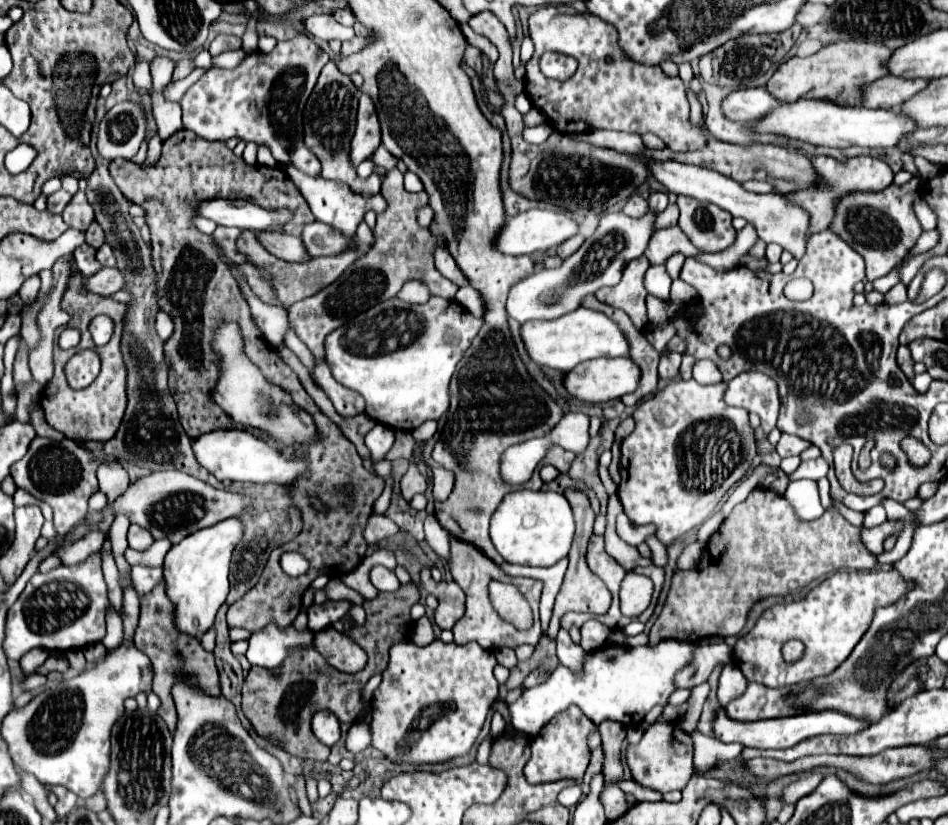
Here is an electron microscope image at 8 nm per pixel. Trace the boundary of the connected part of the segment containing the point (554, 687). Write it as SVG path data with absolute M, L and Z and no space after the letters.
M662 641L656 647L626 647L626 645L606 645L594 653L584 655L582 671L572 671L558 665L550 679L534 689L522 691L518 701L508 709L512 715L512 725L534 737L538 731L568 705L578 705L582 713L596 725L604 721L622 723L624 727L640 725L646 713L660 705L666 707L670 695L676 691L676 673L686 667L694 657L694 645L682 641Z

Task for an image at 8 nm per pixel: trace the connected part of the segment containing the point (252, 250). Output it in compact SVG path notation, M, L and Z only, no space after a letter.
M244 231L242 237L238 239L238 251L242 251L252 265L258 265L258 267L266 269L266 271L272 275L276 299L278 299L284 307L290 307L290 305L294 305L296 301L304 299L304 297L316 295L320 289L324 289L324 287L328 287L332 281L336 281L336 279L344 273L344 269L346 269L348 265L352 265L360 255L364 255L364 245L362 245L358 239L354 239L352 245L356 245L356 247L344 251L342 255L318 257L318 259L310 259L310 261L306 261L306 263L290 263L290 261L282 261L282 259L270 255L270 253L256 241L256 237L254 237L250 231Z

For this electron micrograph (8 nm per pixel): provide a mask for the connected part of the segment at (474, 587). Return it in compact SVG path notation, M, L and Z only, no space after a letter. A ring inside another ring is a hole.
M454 537L452 539L452 549L450 549L450 573L454 577L454 581L464 589L466 593L466 613L464 617L454 625L454 643L458 645L464 645L468 641L476 641L480 647L488 649L488 651L494 651L498 647L510 647L510 649L516 649L518 645L536 645L538 639L540 639L540 621L538 621L538 601L540 601L540 591L542 591L542 585L540 581L534 581L534 579L526 579L526 577L510 577L506 575L494 561L490 561L488 557L484 557L480 551L476 551L472 545L468 543L462 543ZM496 579L496 581L502 581L502 583L514 583L520 593L528 599L532 611L534 611L534 625L530 629L516 629L512 623L504 621L492 607L490 603L490 593L488 593L488 583Z

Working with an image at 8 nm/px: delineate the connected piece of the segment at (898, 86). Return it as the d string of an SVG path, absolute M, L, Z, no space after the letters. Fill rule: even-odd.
M882 77L874 81L866 89L864 107L870 109L892 109L900 111L902 103L916 95L916 91L924 91L930 79L902 79L902 77Z

